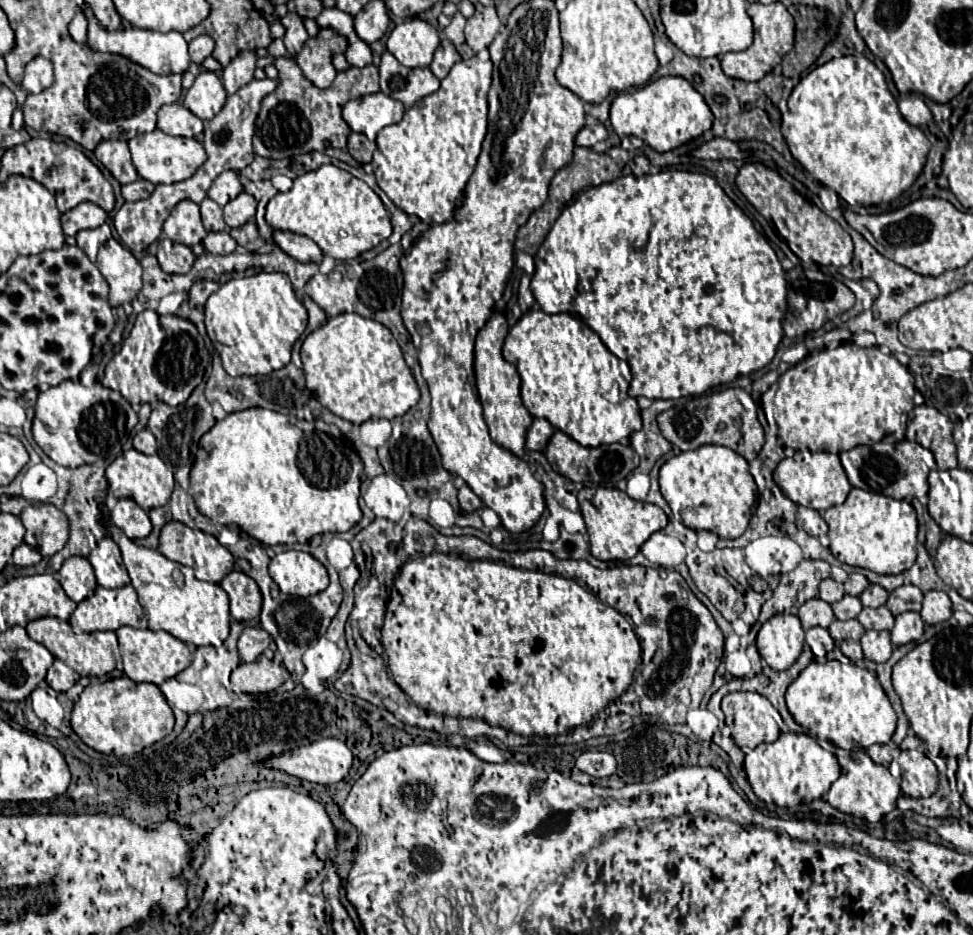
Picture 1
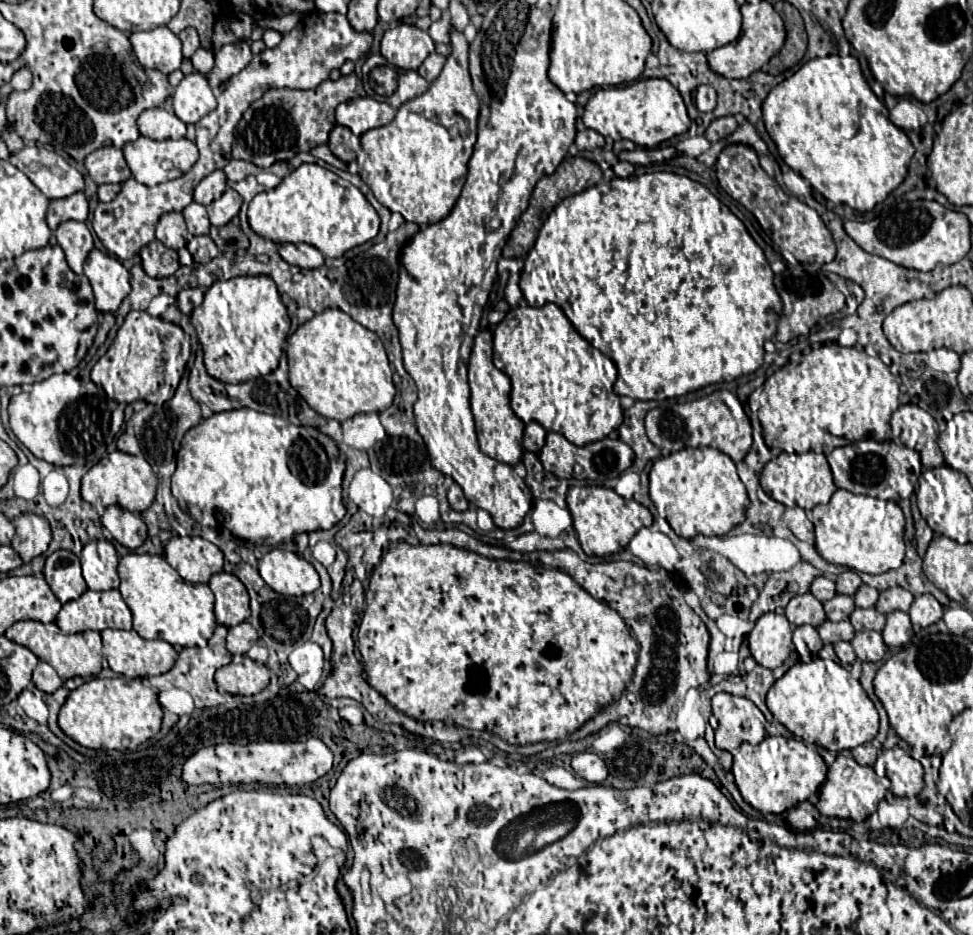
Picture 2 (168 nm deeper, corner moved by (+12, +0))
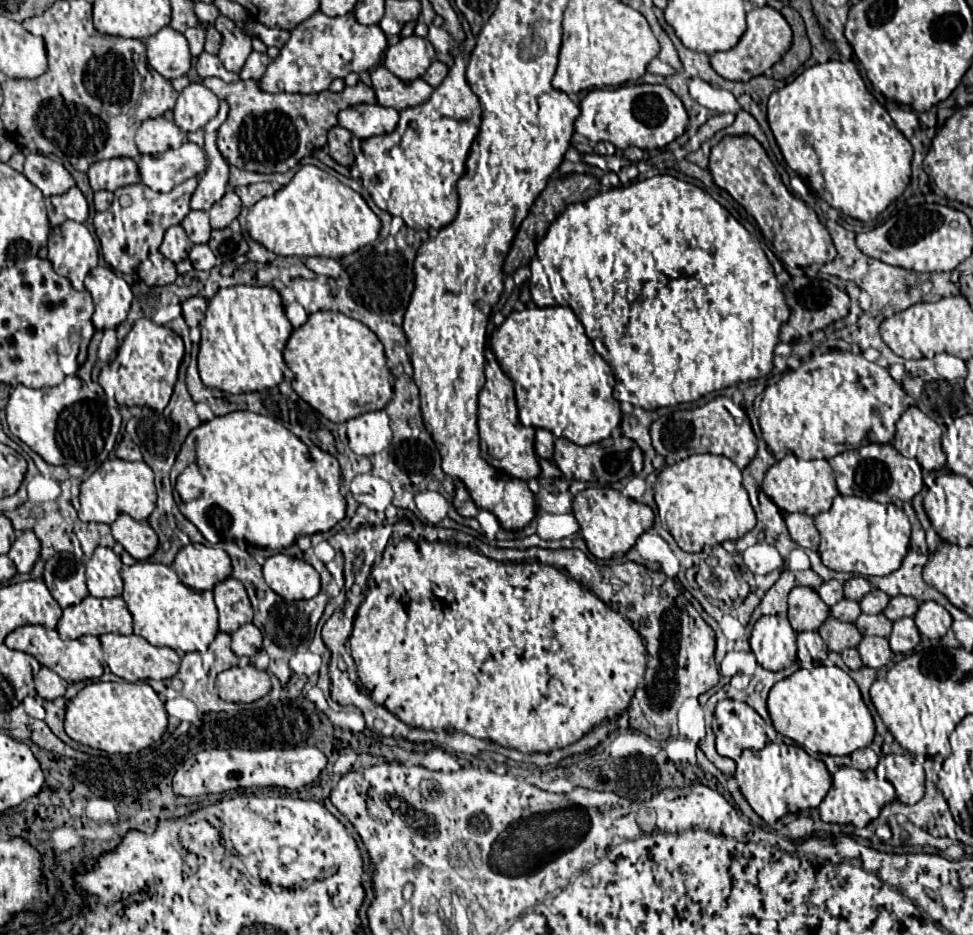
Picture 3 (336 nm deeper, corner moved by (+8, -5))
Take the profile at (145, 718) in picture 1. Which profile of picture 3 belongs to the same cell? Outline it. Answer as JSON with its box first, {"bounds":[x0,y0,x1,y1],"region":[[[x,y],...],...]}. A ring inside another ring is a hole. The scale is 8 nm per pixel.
{"bounds":[65,683,167,755],"region":[[[89,683],[69,703],[65,733],[87,747],[129,755],[149,747],[167,729],[167,711],[159,695],[147,683]]]}

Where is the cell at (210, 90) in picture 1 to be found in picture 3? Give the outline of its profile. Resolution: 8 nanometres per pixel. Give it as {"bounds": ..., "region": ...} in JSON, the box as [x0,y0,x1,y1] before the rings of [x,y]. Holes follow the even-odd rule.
{"bounds":[173,83,219,131],"region":[[[191,83],[179,93],[179,99],[173,109],[175,123],[181,131],[199,131],[203,129],[219,111],[219,99],[203,83]]]}

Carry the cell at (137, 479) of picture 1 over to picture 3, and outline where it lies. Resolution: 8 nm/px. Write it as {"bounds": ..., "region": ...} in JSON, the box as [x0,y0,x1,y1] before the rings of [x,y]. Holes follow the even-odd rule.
{"bounds":[79,459,157,525],"region":[[[109,459],[105,461],[89,479],[81,483],[79,495],[79,519],[111,525],[121,513],[131,515],[135,521],[145,521],[155,509],[157,493],[153,485],[153,471],[145,461],[123,461]]]}

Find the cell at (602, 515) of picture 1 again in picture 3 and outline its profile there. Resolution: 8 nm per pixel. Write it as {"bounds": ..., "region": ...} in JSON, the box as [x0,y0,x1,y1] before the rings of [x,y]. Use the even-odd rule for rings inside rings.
{"bounds":[573,487,653,559],"region":[[[611,487],[585,489],[573,499],[573,515],[581,525],[581,537],[587,543],[587,549],[597,559],[619,559],[623,557],[637,541],[641,533],[651,529],[653,511],[649,505],[627,499],[621,491]]]}

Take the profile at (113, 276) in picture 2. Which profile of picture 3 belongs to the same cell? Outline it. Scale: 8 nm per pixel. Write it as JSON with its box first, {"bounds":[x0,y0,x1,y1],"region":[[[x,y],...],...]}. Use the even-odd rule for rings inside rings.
{"bounds":[85,267,131,329],"region":[[[95,267],[85,277],[85,289],[95,303],[93,325],[97,329],[115,329],[127,319],[131,307],[131,287],[113,273],[111,267]]]}

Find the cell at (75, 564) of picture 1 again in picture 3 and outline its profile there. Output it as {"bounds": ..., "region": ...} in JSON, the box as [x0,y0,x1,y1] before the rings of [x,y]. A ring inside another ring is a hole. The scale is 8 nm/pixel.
{"bounds":[43,553,89,609],"region":[[[71,553],[53,555],[45,563],[43,581],[63,609],[69,605],[77,605],[89,595],[85,583],[85,565]]]}

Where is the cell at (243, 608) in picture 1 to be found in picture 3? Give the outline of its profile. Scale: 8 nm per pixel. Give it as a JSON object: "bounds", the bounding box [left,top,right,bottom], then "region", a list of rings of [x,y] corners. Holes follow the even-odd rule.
{"bounds":[213,577,253,633],"region":[[[229,577],[213,589],[215,605],[219,609],[219,631],[233,633],[243,623],[253,621],[253,607],[241,581]]]}

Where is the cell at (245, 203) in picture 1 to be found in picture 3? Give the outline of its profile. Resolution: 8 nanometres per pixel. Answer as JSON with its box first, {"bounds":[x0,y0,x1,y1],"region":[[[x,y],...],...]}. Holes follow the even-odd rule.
{"bounds":[209,189,241,229],"region":[[[229,189],[221,201],[217,201],[211,211],[209,211],[209,217],[211,217],[211,227],[213,229],[223,229],[227,227],[233,219],[237,219],[241,211],[241,199]]]}

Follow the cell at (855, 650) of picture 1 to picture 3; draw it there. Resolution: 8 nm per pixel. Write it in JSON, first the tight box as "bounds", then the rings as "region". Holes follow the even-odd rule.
{"bounds":[841,649,863,671],"region":[[[845,649],[843,653],[841,653],[841,657],[843,657],[843,661],[845,661],[845,665],[851,669],[851,671],[857,671],[863,663],[861,663],[861,657],[859,657],[859,653],[855,651],[855,649]]]}

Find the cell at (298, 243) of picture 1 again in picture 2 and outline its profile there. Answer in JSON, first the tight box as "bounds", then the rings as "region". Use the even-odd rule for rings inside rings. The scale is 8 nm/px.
{"bounds":[279,244,323,268],"region":[[[279,244],[279,256],[299,268],[323,266],[323,254],[311,244]]]}

